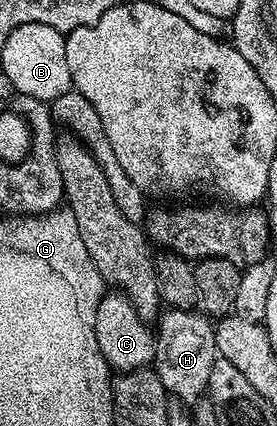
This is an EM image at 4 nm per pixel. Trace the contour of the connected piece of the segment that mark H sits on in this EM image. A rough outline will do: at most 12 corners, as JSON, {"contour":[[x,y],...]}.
{"contour":[[197,309],[157,319],[152,369],[171,399],[207,393],[215,323]]}

